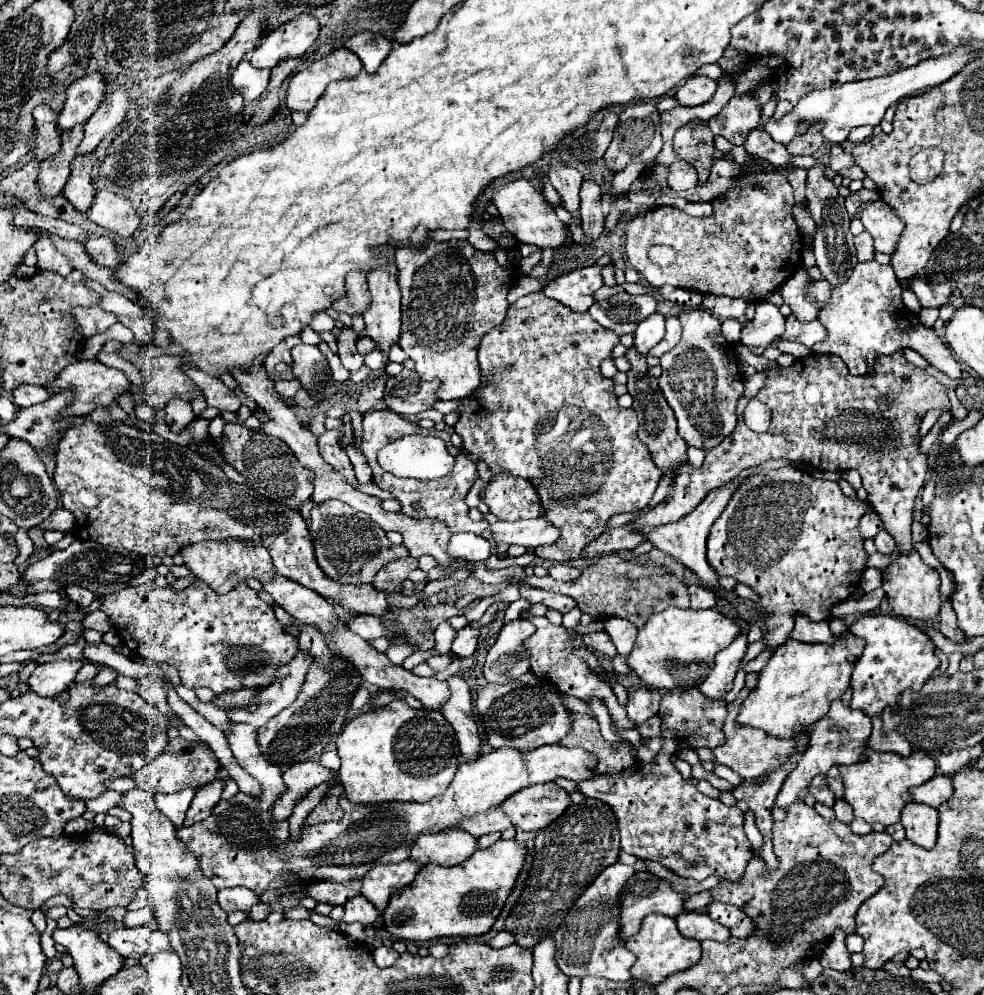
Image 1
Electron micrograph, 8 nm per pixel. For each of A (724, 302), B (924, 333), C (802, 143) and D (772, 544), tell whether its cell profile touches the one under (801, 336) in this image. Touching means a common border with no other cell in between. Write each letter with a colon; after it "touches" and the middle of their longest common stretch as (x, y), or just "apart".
A: apart
B: touches (826, 330)
C: apart
D: apart

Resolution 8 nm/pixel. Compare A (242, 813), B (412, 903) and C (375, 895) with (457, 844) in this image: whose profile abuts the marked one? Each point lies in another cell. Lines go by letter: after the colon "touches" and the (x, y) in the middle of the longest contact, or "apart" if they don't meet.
A: touches (427, 833)
B: touches (448, 866)
C: touches (414, 862)

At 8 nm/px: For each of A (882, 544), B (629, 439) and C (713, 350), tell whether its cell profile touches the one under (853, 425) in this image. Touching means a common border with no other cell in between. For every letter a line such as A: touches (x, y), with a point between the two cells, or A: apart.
A: touches (892, 536)
B: touches (591, 542)
C: touches (735, 426)

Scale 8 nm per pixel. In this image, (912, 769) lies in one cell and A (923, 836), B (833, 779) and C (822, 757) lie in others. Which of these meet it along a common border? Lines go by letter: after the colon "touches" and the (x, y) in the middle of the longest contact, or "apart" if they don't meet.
A: touches (902, 810)
B: touches (842, 781)
C: touches (858, 761)

